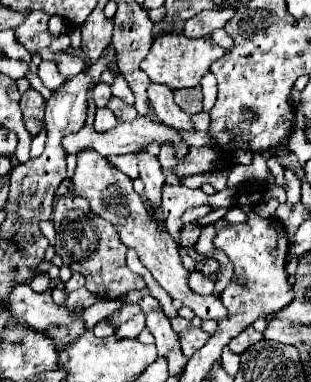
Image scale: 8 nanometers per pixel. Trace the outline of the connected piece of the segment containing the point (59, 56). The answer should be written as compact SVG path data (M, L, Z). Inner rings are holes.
M45 47L45 49L41 51L41 57L43 57L45 61L53 61L53 63L57 63L57 67L59 67L61 75L65 75L67 79L75 77L75 75L77 75L77 73L81 73L81 71L83 71L83 67L85 67L85 61L81 61L81 59L79 59L79 57L75 57L73 53L65 53L65 51L51 51L49 47Z

